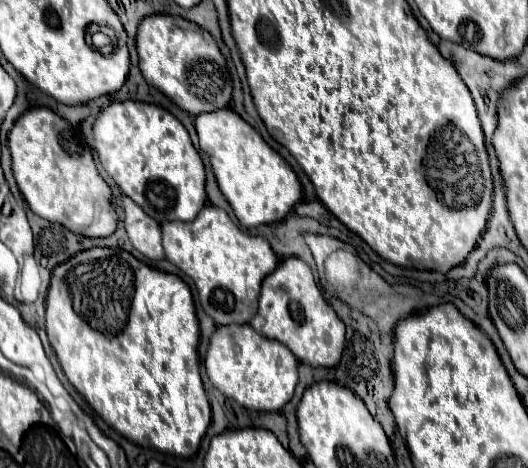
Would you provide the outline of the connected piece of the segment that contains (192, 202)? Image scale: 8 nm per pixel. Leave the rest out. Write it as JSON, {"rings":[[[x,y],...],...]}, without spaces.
{"rings":[[[113,102],[93,126],[95,150],[121,192],[157,222],[193,220],[207,202],[205,168],[185,126],[165,108],[143,102]]]}

